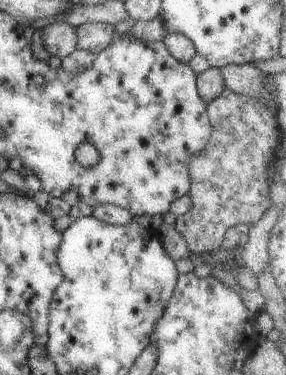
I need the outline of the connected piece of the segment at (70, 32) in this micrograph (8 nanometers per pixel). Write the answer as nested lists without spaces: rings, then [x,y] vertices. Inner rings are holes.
[[[54,21],[40,29],[48,50],[54,57],[66,57],[77,48],[77,28],[66,22]]]

